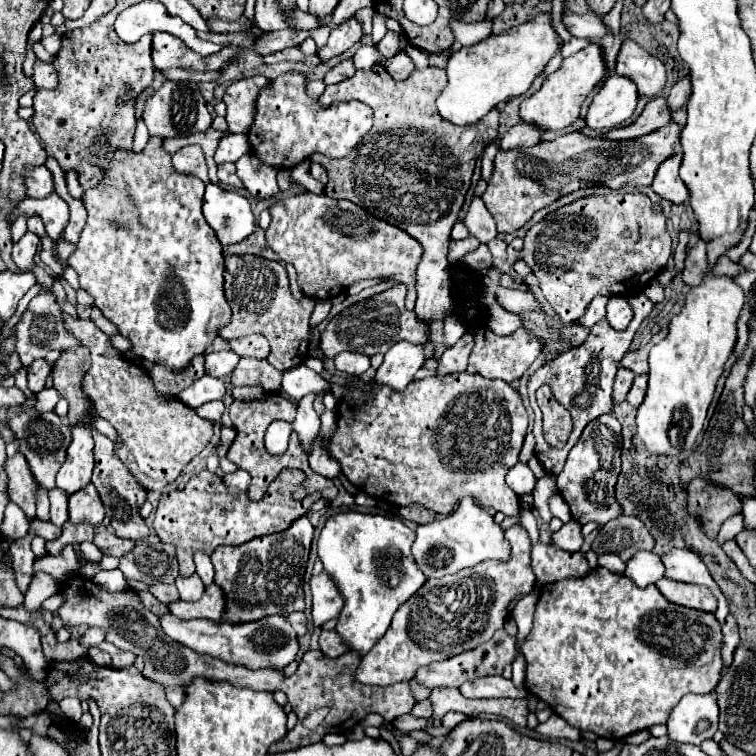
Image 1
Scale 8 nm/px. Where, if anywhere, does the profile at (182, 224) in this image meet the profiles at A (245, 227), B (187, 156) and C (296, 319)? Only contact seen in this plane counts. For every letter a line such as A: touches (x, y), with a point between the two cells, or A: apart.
A: touches (206, 219)
B: touches (186, 173)
C: touches (225, 297)

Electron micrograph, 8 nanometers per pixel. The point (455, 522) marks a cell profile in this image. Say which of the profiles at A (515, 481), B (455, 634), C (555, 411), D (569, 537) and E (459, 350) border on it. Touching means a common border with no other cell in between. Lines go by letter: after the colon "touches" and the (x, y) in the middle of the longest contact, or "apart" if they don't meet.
A: apart
B: touches (480, 562)
C: apart
D: apart
E: apart

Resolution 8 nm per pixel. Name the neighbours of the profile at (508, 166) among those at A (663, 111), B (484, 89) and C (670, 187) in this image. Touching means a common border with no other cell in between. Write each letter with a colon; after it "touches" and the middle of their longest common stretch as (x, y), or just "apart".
A: touches (639, 135)
B: apart
C: touches (660, 164)

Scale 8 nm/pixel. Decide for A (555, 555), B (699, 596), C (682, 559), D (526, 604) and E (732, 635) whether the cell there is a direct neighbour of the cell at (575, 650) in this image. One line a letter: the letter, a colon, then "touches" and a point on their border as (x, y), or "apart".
A: touches (566, 578)
B: touches (678, 604)
C: touches (717, 619)
D: touches (533, 618)
E: touches (720, 648)

